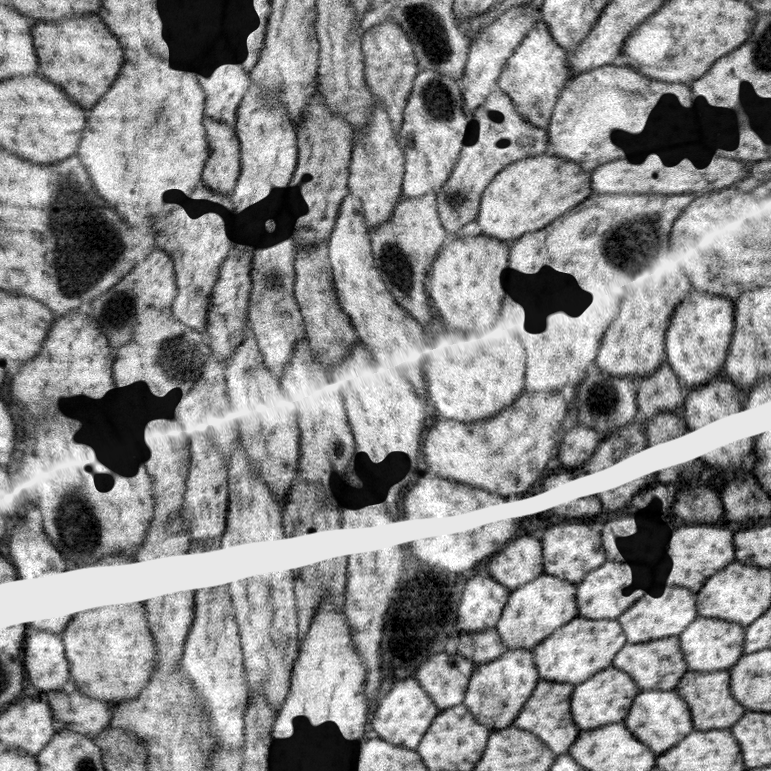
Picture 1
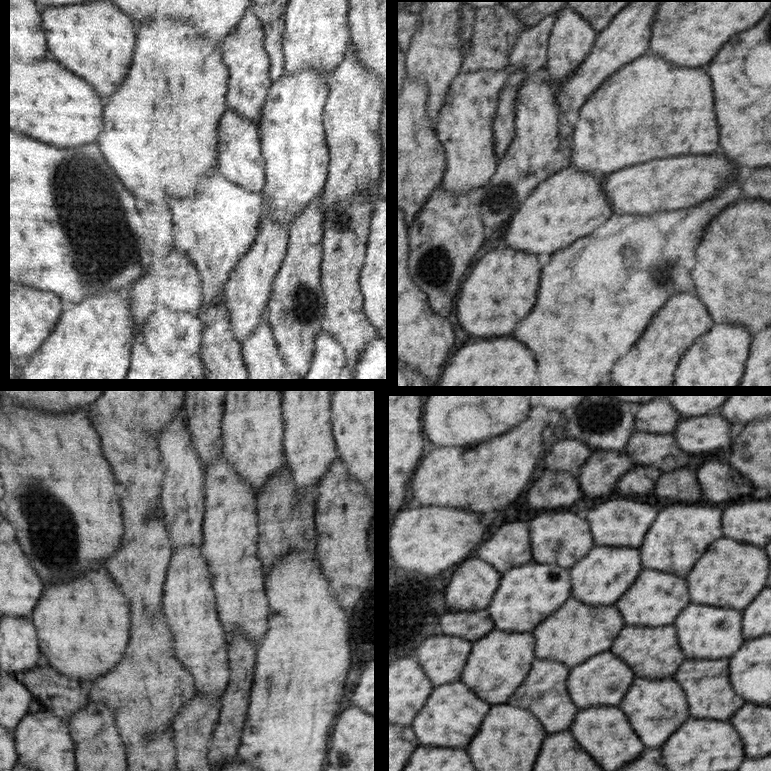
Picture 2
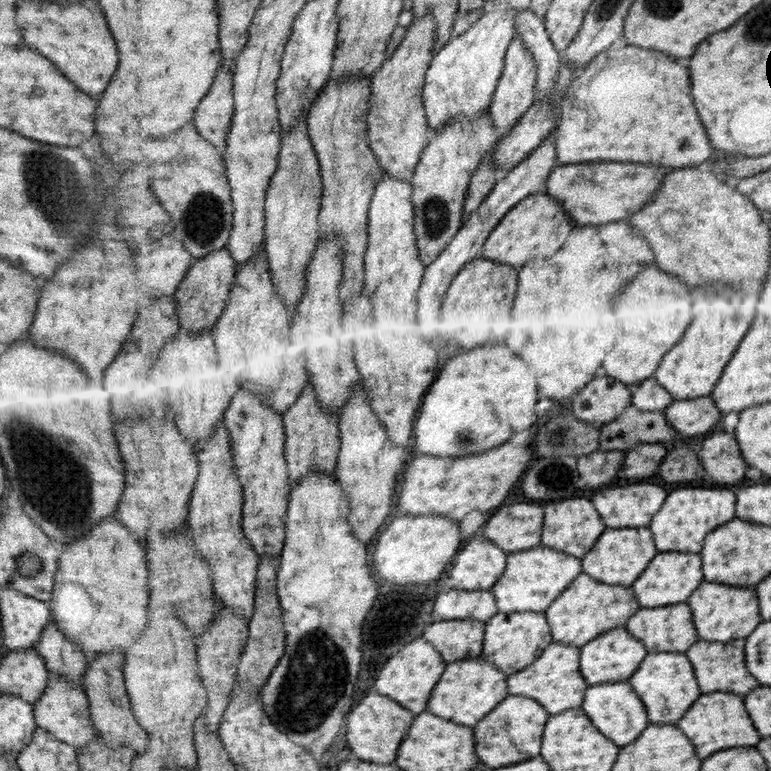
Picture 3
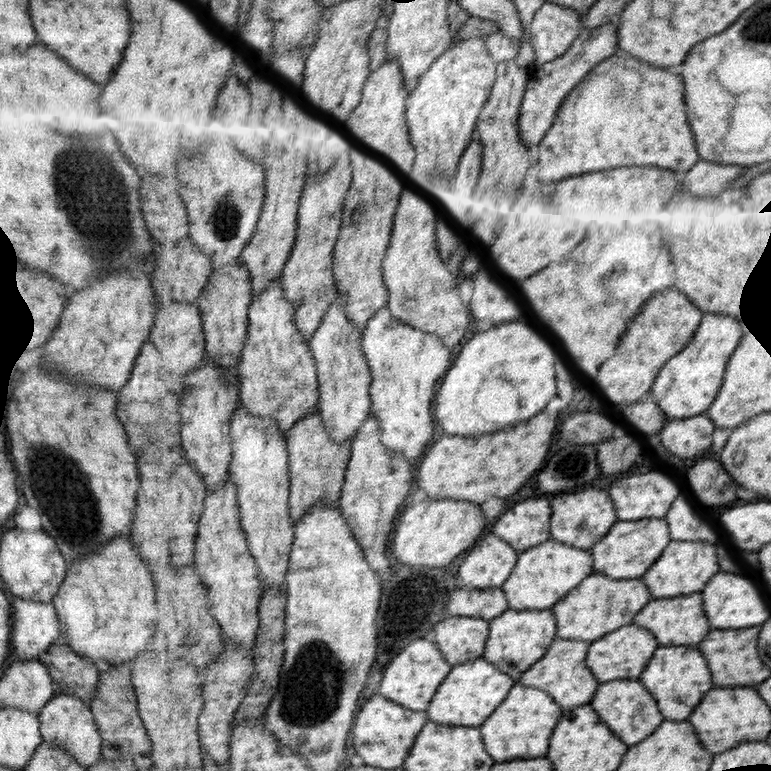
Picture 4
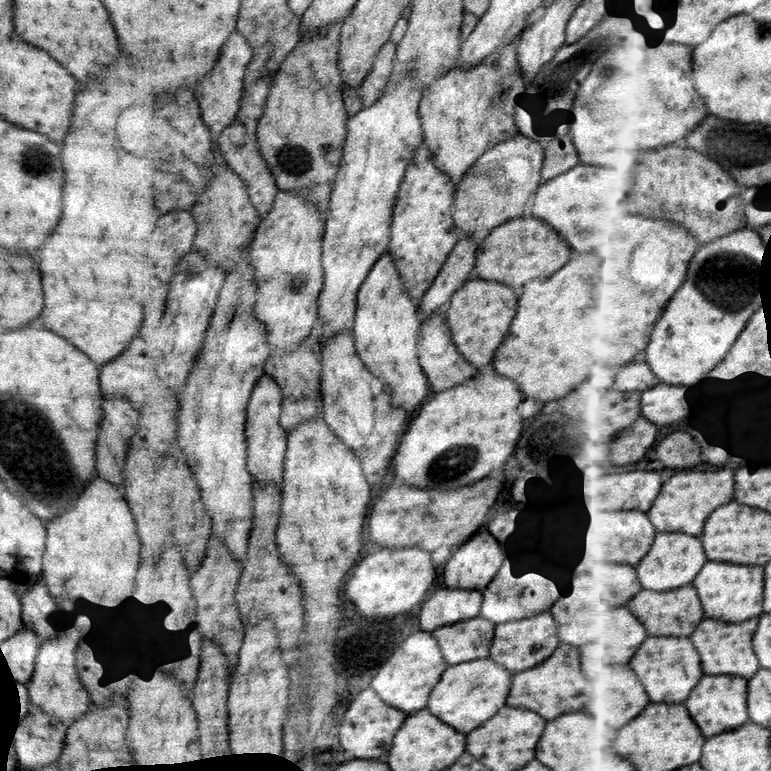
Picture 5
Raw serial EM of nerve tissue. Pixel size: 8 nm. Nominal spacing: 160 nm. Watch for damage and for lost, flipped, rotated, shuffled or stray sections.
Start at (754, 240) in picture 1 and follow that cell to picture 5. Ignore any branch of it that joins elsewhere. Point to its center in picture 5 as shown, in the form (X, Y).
(683, 186)

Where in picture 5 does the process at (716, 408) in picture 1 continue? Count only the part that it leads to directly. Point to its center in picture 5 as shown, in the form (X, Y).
(668, 403)

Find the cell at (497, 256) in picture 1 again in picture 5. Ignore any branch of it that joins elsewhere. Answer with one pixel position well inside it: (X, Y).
(481, 314)

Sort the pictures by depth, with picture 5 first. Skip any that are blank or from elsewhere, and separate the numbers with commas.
5, 3, 4, 2, 1

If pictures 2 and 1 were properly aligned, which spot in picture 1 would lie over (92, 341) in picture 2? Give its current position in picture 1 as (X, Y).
(79, 340)

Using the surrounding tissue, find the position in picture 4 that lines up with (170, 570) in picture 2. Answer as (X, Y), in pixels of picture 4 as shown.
(195, 562)

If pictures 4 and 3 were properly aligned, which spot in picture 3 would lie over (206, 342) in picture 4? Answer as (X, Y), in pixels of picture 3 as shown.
(183, 350)

